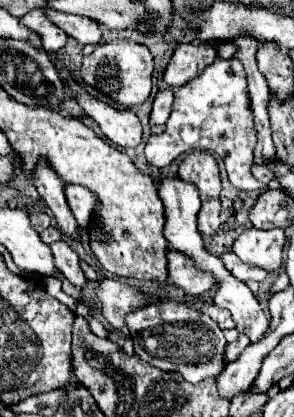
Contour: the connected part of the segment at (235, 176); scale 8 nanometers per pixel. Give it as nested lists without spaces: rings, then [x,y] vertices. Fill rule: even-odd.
[[[216,59],[204,67],[194,79],[180,87],[168,87],[174,93],[172,113],[166,121],[166,131],[152,135],[144,147],[144,155],[154,167],[168,167],[178,155],[188,151],[206,151],[222,159],[228,181],[240,191],[256,191],[264,185],[252,175],[256,127],[252,119],[246,71],[240,59]]]

